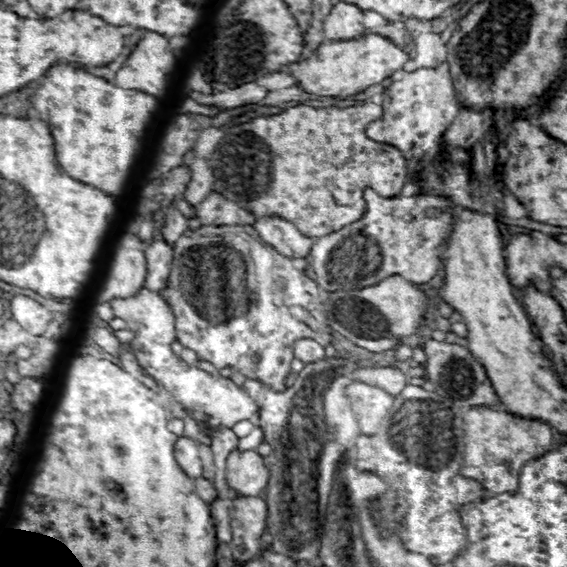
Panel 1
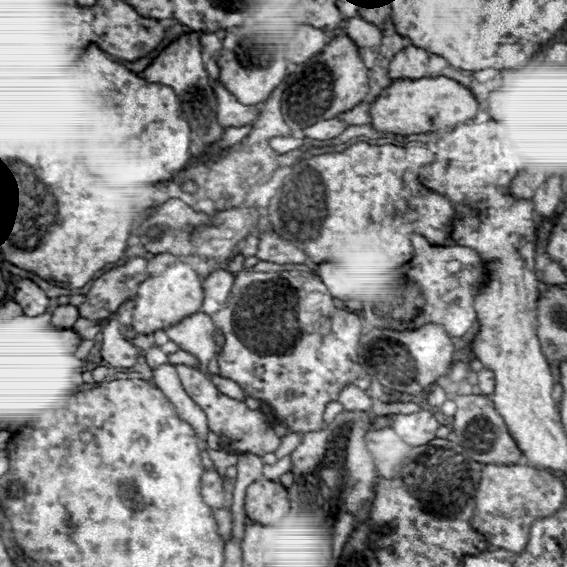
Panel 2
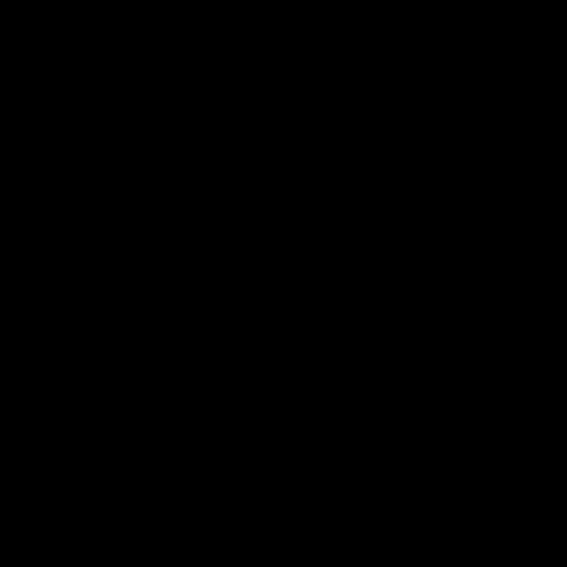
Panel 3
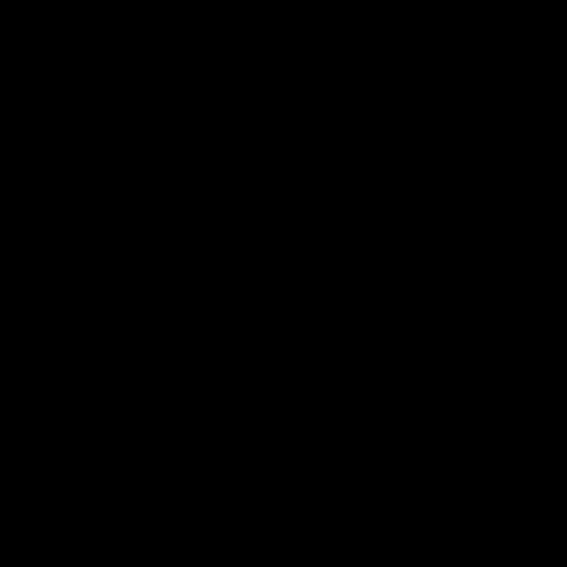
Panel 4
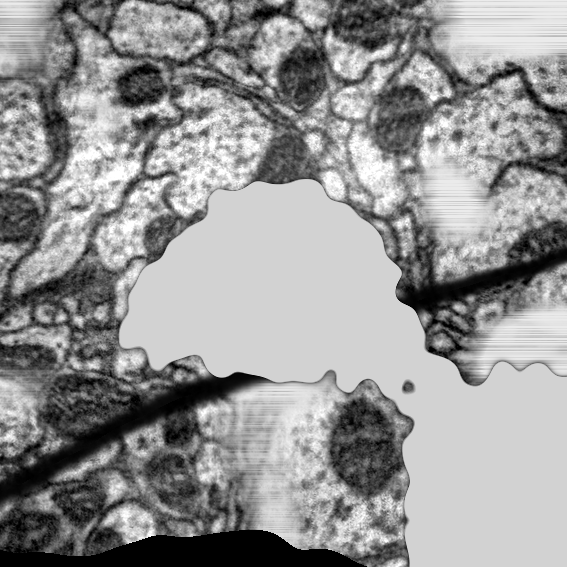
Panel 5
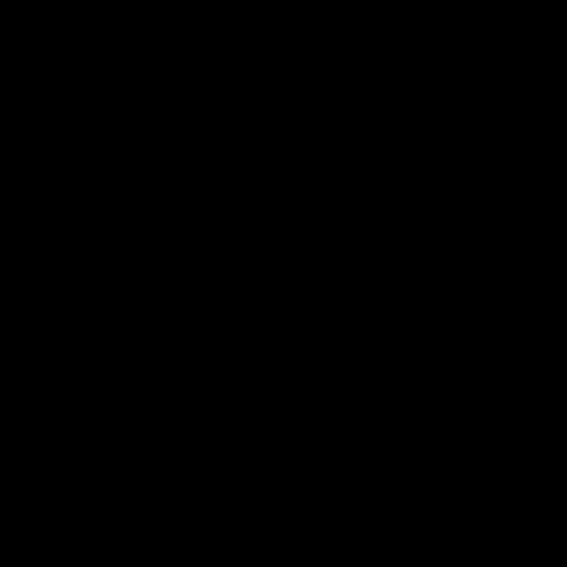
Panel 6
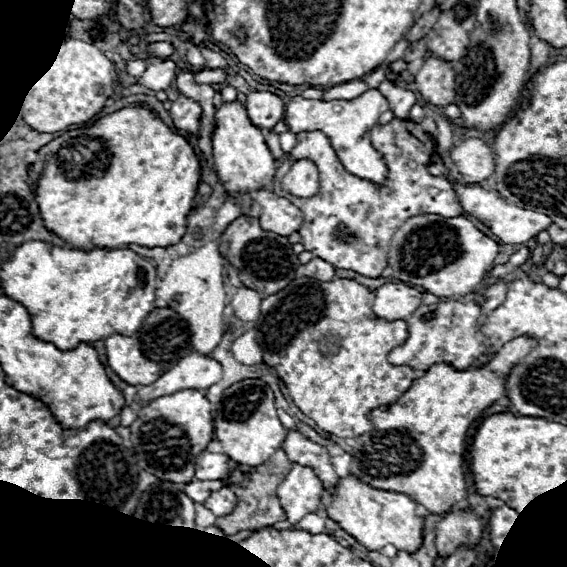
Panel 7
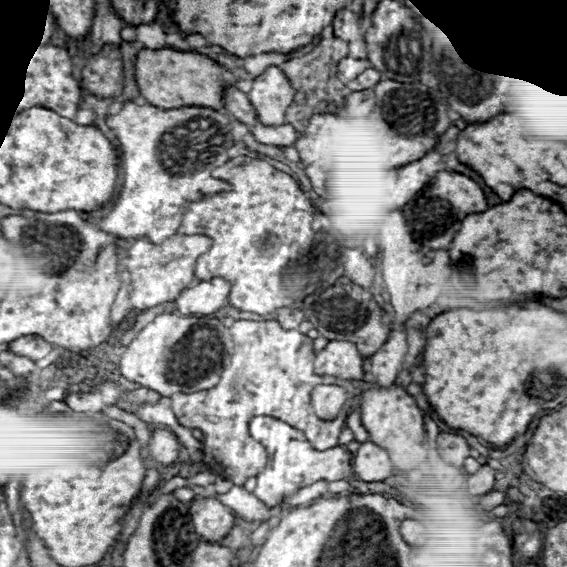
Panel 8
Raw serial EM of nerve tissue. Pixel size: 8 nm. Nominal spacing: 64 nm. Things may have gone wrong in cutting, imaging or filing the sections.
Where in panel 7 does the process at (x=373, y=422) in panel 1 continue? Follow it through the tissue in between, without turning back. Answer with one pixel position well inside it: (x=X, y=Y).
(x=475, y=159)

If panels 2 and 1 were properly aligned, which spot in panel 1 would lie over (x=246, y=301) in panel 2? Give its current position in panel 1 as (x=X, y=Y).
(x=195, y=269)

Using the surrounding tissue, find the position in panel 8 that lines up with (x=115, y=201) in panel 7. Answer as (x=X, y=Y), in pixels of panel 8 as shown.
(x=505, y=346)

